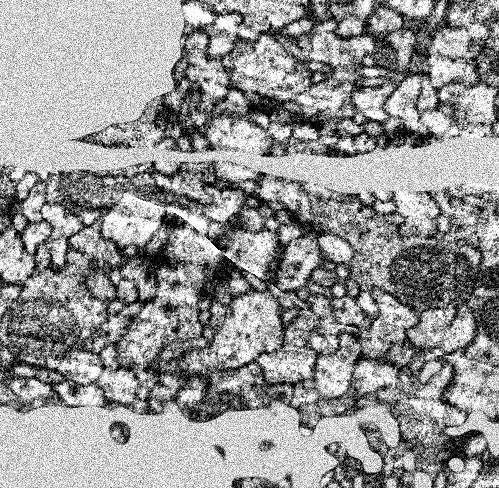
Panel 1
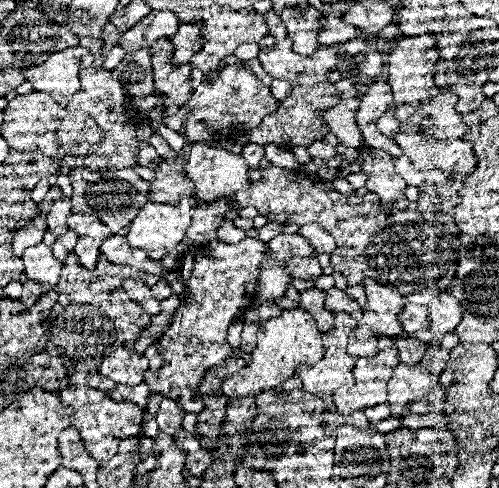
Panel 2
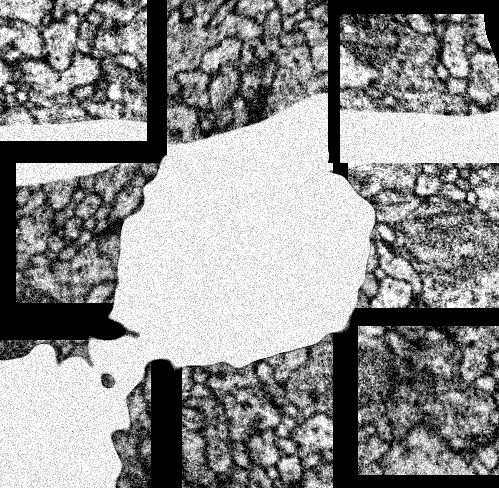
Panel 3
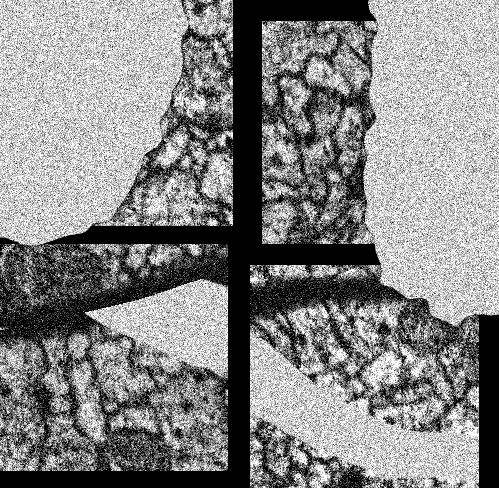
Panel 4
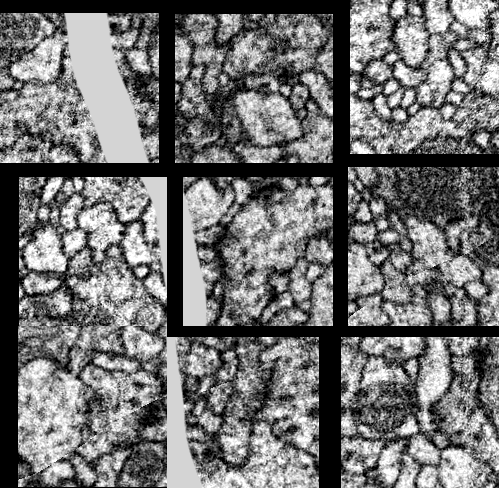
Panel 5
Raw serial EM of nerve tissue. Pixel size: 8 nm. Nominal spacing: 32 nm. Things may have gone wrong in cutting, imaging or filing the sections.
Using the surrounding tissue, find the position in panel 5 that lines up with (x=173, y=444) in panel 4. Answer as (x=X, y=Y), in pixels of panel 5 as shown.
(x=347, y=398)

